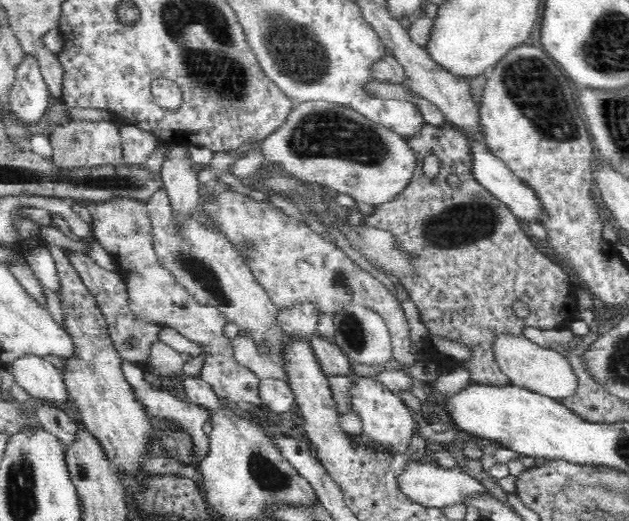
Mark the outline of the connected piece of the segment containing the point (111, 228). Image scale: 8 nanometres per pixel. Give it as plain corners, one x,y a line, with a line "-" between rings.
112,198
108,202
88,202
86,208
93,219
93,234
105,250
114,256
118,270
124,277
128,289
128,309
140,321
152,322
152,325
170,327
182,336
201,344
203,352
199,355
196,371
212,390
229,405
235,406
239,400
260,407
259,378
246,366
234,360
232,338
223,334
228,319
214,306
200,304
178,281
160,265
160,259
152,246
152,225
149,225
148,209
144,201
131,198

